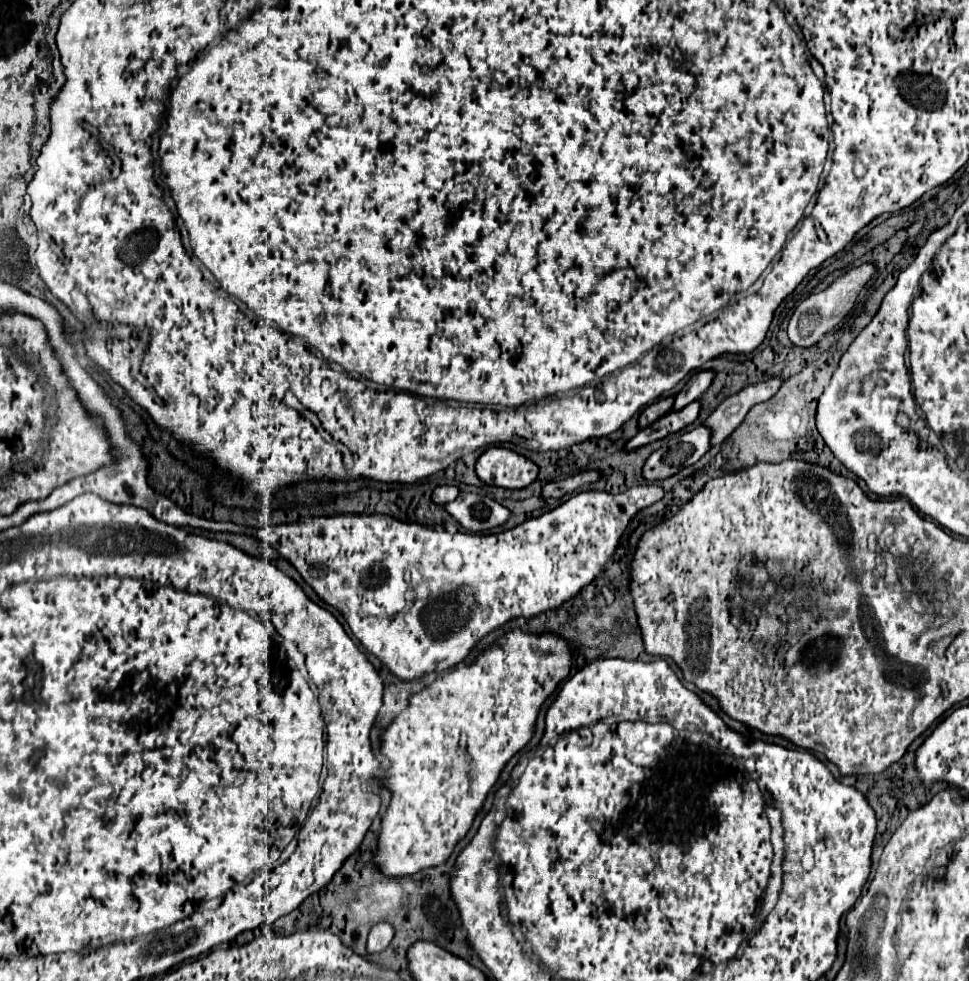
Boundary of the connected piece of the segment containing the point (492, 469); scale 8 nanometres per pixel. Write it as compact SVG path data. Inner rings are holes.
M491 447L479 457L477 475L489 485L521 489L537 479L539 467L513 449Z

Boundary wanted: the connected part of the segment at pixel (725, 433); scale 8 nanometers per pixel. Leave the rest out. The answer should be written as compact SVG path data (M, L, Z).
M771 377L767 381L747 385L735 395L729 395L705 421L705 425L713 427L713 441L711 443L717 445L725 437L729 437L739 427L739 423L745 419L747 411L753 405L771 399L777 393L777 389L781 387L781 383L783 383L781 377Z

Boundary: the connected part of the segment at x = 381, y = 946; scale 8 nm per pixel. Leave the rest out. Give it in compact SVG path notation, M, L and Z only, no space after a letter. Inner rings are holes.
M379 923L371 929L369 939L367 939L367 953L381 953L389 947L393 939L393 927L389 923Z

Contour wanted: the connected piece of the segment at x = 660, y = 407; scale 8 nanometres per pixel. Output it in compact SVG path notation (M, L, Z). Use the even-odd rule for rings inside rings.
M665 397L665 399L659 399L653 405L649 405L639 417L639 427L649 427L651 423L655 423L663 415L667 415L673 409L673 399L675 397Z

